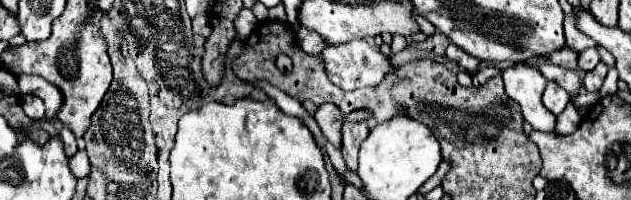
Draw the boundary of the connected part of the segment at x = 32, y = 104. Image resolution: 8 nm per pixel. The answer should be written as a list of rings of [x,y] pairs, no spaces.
[[[22,96],[22,108],[34,120],[44,118],[44,104],[36,96]]]

